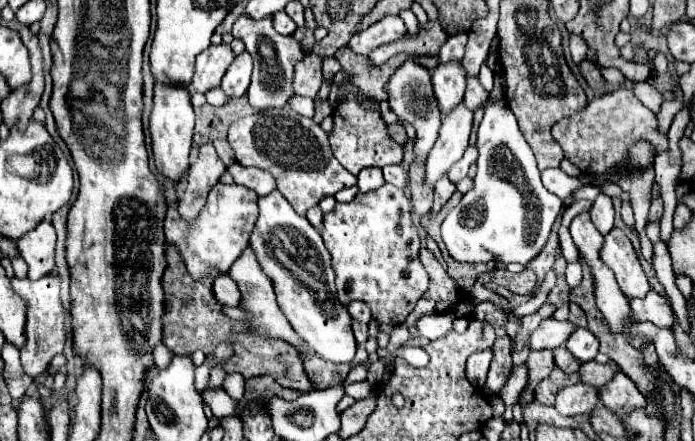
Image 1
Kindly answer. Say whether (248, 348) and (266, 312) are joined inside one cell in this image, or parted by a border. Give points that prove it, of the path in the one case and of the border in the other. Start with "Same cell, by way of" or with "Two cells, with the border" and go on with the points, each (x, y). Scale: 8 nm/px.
Two cells, with the border (246, 334), (252, 334), (253, 338), (262, 338), (269, 340), (279, 339), (285, 341), (286, 343), (289, 343), (294, 349), (297, 349), (302, 356)

